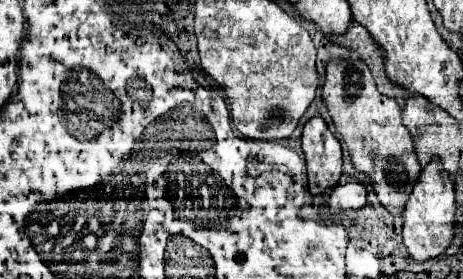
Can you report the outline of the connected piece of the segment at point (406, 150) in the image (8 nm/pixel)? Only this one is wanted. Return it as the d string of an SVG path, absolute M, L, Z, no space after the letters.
M331 58L325 68L323 100L337 126L337 132L349 148L353 166L359 172L373 176L373 172L381 172L381 168L389 164L385 156L405 156L405 160L401 160L401 164L405 164L405 176L409 176L409 180L417 180L421 164L415 154L413 138L401 122L401 106L393 98L379 94L371 70L363 60Z

